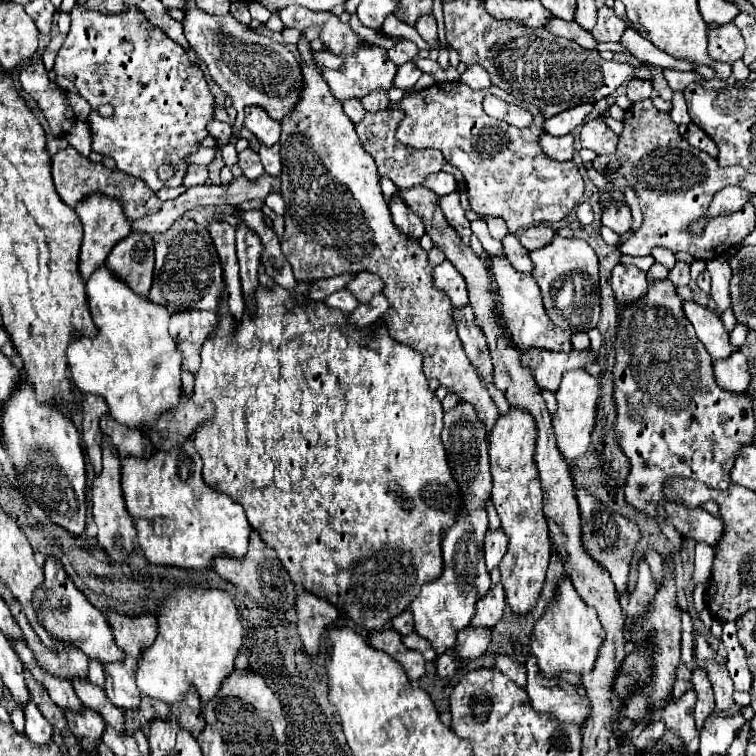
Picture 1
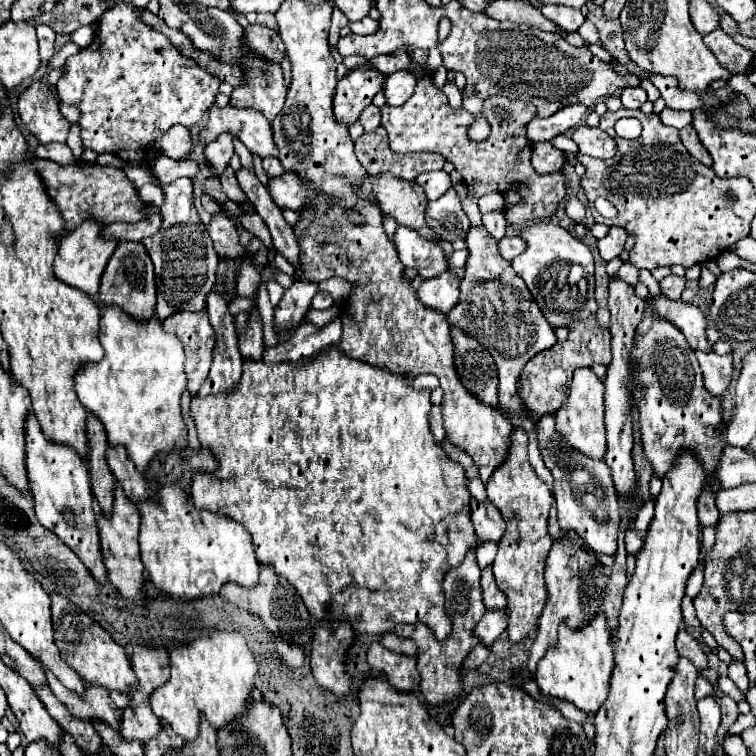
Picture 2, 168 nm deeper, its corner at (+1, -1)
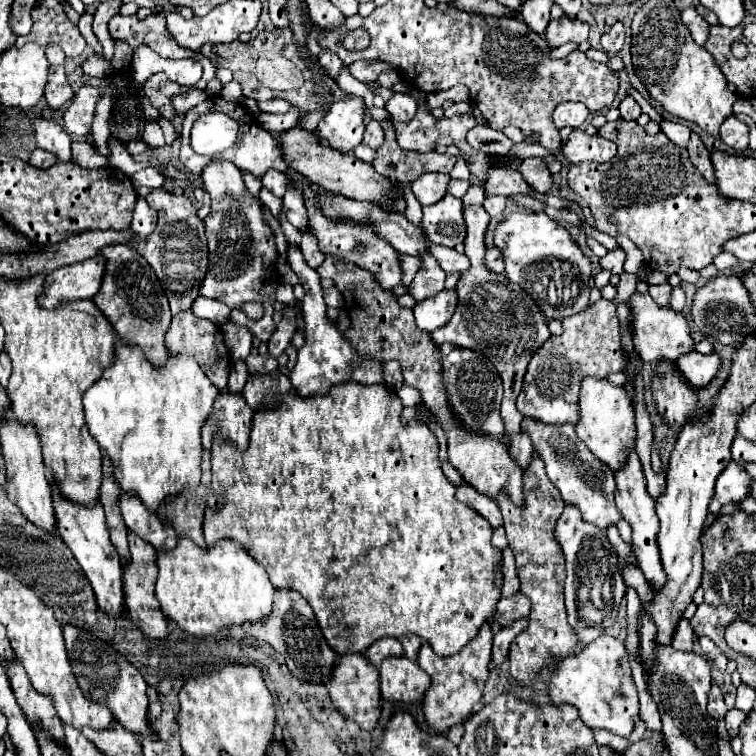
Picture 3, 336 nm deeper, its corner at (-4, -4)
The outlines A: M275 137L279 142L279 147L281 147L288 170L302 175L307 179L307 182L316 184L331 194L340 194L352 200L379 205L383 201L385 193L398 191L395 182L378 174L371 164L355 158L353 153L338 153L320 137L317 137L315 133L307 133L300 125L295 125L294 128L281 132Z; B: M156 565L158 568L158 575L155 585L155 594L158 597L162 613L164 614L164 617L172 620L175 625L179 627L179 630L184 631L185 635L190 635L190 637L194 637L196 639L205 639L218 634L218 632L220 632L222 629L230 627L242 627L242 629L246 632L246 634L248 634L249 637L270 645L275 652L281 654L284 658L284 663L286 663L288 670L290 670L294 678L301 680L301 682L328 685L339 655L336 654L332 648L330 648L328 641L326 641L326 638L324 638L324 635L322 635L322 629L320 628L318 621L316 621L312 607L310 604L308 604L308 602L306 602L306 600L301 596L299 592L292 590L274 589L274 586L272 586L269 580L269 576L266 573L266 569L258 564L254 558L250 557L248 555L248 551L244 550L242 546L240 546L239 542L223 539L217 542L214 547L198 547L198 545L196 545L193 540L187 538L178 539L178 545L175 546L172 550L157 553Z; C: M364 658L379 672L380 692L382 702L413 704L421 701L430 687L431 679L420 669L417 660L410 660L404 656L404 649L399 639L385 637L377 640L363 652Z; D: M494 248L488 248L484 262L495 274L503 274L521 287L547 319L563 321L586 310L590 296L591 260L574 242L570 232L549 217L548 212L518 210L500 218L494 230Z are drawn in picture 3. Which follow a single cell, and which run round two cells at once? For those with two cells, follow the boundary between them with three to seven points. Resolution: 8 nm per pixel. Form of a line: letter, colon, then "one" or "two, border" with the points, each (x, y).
A: one
B: two, border (276, 589), (269, 615), (260, 621), (246, 621), (242, 626)
C: two, border (403, 655), (389, 655), (377, 667)
D: two, border (494, 248), (496, 247), (501, 253), (505, 274)

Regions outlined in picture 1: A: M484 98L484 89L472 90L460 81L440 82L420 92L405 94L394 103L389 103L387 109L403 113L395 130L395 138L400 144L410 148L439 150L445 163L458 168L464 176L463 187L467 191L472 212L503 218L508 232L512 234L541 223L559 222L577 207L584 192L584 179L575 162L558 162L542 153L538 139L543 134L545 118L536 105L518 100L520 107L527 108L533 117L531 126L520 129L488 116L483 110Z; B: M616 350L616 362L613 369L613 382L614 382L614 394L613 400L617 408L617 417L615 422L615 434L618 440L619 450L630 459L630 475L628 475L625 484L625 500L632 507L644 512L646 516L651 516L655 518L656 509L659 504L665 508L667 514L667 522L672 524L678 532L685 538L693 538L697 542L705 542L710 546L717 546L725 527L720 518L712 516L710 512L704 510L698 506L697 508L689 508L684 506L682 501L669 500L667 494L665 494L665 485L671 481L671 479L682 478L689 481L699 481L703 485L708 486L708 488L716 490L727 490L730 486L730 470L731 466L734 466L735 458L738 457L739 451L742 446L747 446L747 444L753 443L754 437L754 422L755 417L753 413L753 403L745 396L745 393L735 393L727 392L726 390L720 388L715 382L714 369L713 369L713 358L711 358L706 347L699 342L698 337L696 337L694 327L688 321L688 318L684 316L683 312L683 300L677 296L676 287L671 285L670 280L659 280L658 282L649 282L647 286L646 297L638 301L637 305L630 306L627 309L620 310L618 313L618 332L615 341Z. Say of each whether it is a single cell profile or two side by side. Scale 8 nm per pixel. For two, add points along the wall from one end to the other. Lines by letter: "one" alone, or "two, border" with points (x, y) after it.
A: one
B: one

